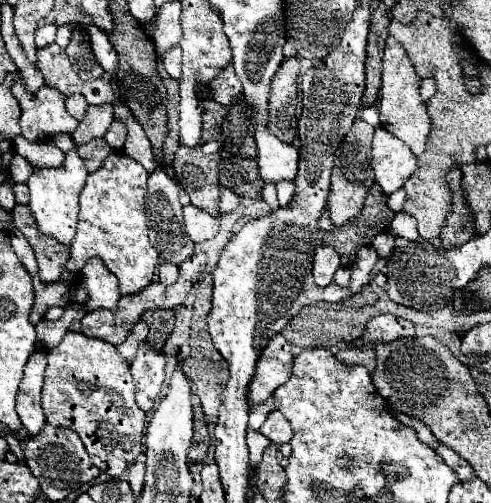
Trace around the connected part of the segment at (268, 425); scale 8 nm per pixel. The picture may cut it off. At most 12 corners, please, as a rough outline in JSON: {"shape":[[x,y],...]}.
{"shape":[[278,410],[266,418],[262,432],[276,444],[292,438],[290,422]]}

